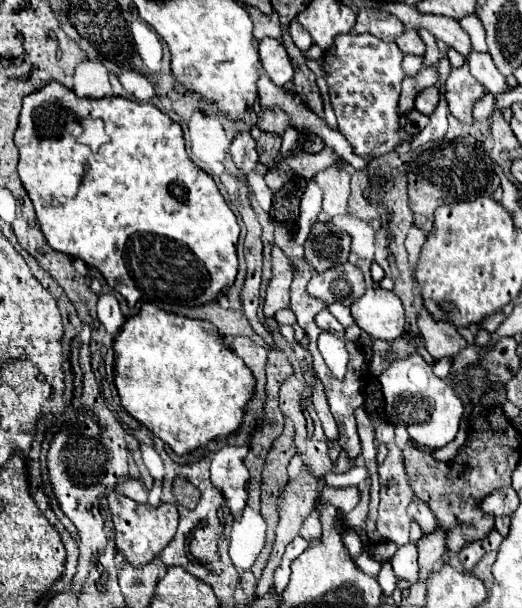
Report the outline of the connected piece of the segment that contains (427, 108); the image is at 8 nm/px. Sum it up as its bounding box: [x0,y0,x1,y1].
[416,86,440,116]

